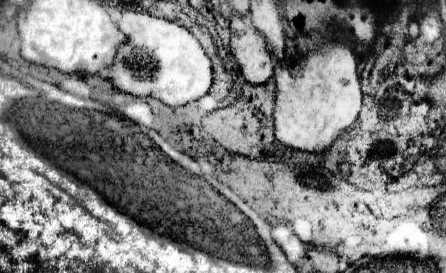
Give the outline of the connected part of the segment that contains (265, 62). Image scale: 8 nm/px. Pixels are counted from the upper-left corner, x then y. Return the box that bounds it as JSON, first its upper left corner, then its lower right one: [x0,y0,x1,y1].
[230,17,276,85]

